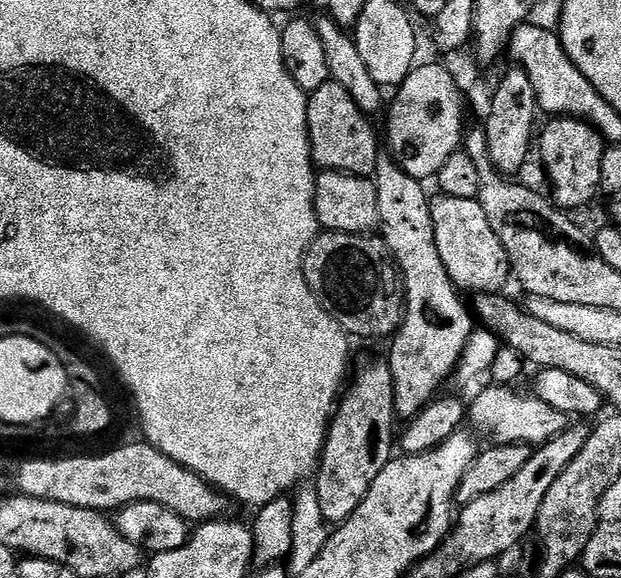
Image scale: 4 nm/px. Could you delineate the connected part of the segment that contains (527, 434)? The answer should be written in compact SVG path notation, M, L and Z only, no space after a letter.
M488 386L488 389L478 393L476 401L470 404L466 416L470 424L472 420L471 427L481 437L489 436L492 444L539 446L562 434L568 428L570 417L562 414L562 410L554 410L554 406L546 406L546 402L539 400L535 394L519 396L512 391L516 390L508 386Z

